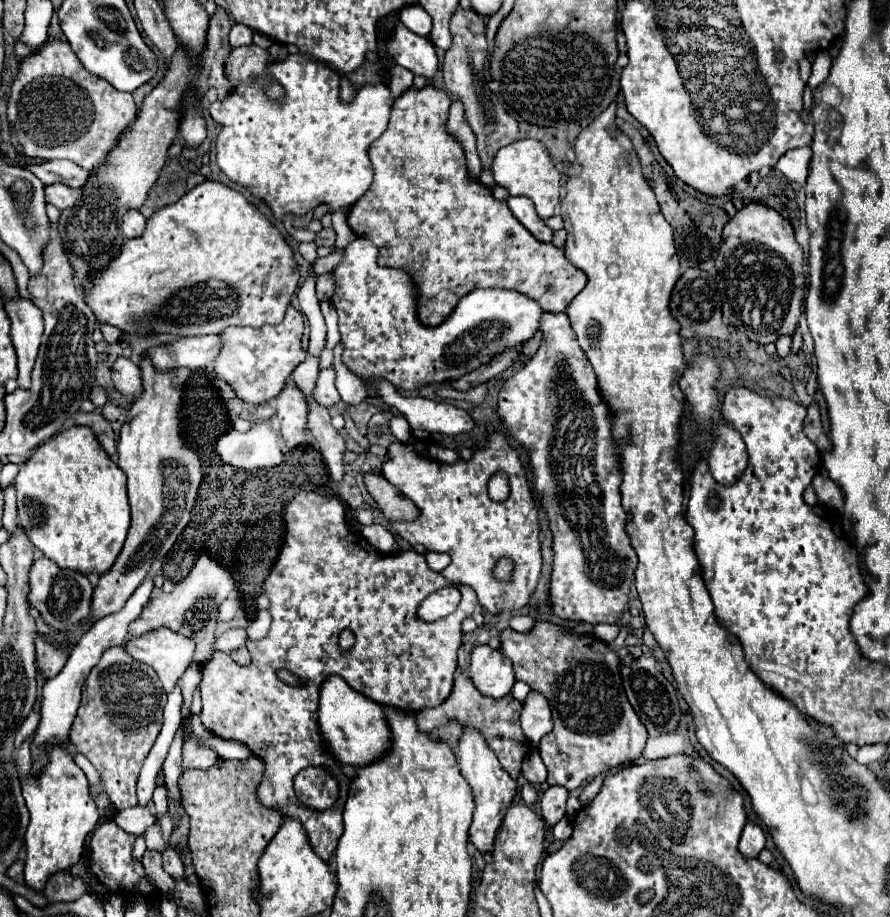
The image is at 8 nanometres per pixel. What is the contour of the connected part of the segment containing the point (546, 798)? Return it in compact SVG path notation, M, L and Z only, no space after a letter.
M550 786L542 794L540 810L542 810L542 820L544 820L548 830L552 830L554 824L564 818L564 814L566 814L566 798L568 798L568 790L564 790L562 786Z

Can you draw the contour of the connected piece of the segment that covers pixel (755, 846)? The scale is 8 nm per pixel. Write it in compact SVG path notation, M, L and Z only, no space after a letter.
M748 822L744 826L744 832L742 832L742 838L740 838L740 846L738 850L748 856L748 858L756 858L760 854L760 850L764 848L766 844L766 836L762 832L762 828L754 822Z

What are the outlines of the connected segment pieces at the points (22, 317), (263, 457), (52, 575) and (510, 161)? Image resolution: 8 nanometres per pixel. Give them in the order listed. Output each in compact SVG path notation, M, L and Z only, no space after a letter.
M20 296L6 300L4 310L12 322L10 336L18 354L18 386L28 386L44 328L42 314L30 300Z
M268 422L252 426L252 430L246 434L236 430L226 432L218 438L214 450L220 454L222 462L244 470L274 468L282 462L278 434L270 428Z
M38 558L30 568L30 604L40 610L42 618L56 632L72 632L90 612L92 584L78 570L60 568L48 558Z
M516 140L516 142L500 148L494 158L494 164L492 164L492 174L494 174L496 184L506 188L510 196L530 198L542 220L548 220L550 216L554 216L556 204L560 202L560 180L562 178L560 178L560 172L550 162L546 148L538 140Z

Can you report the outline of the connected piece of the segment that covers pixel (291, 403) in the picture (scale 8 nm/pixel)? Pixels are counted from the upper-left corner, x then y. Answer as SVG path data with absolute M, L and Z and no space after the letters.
M286 386L276 398L276 416L280 420L280 432L288 444L288 448L310 444L304 436L306 428L306 402L296 386Z

